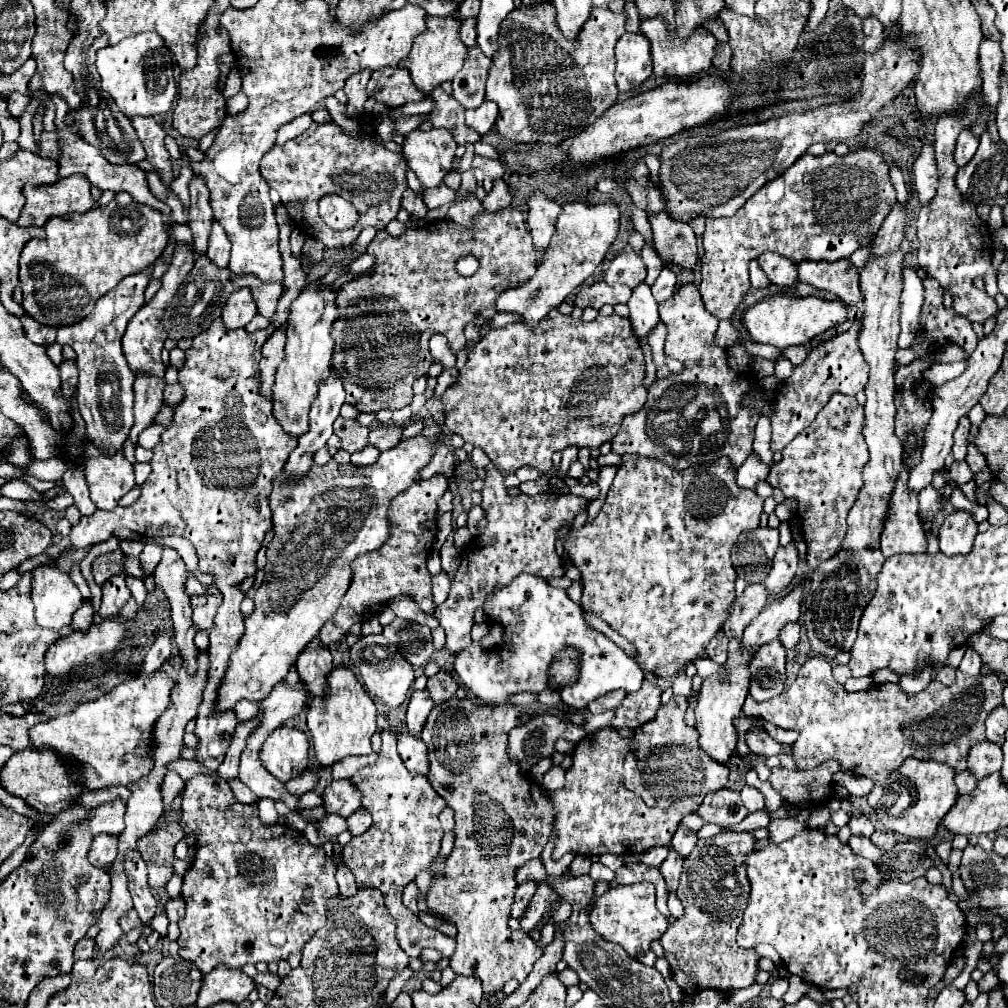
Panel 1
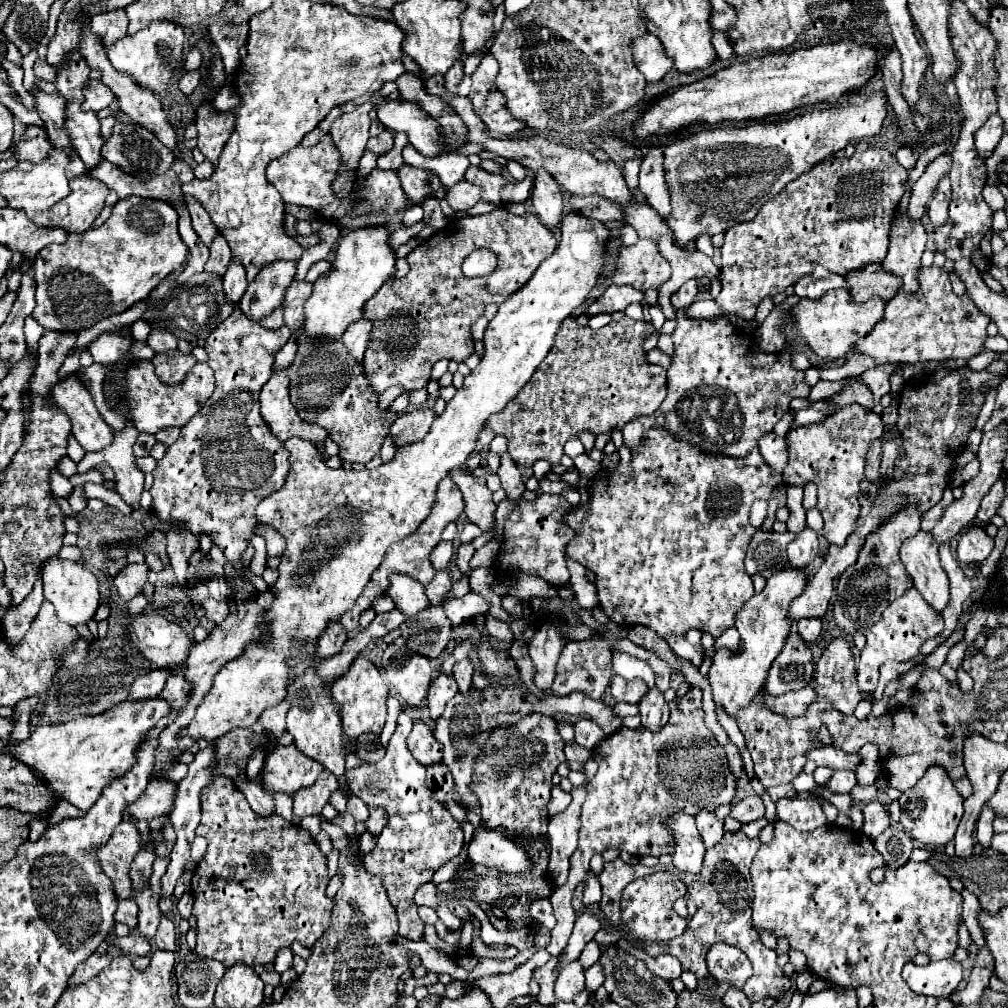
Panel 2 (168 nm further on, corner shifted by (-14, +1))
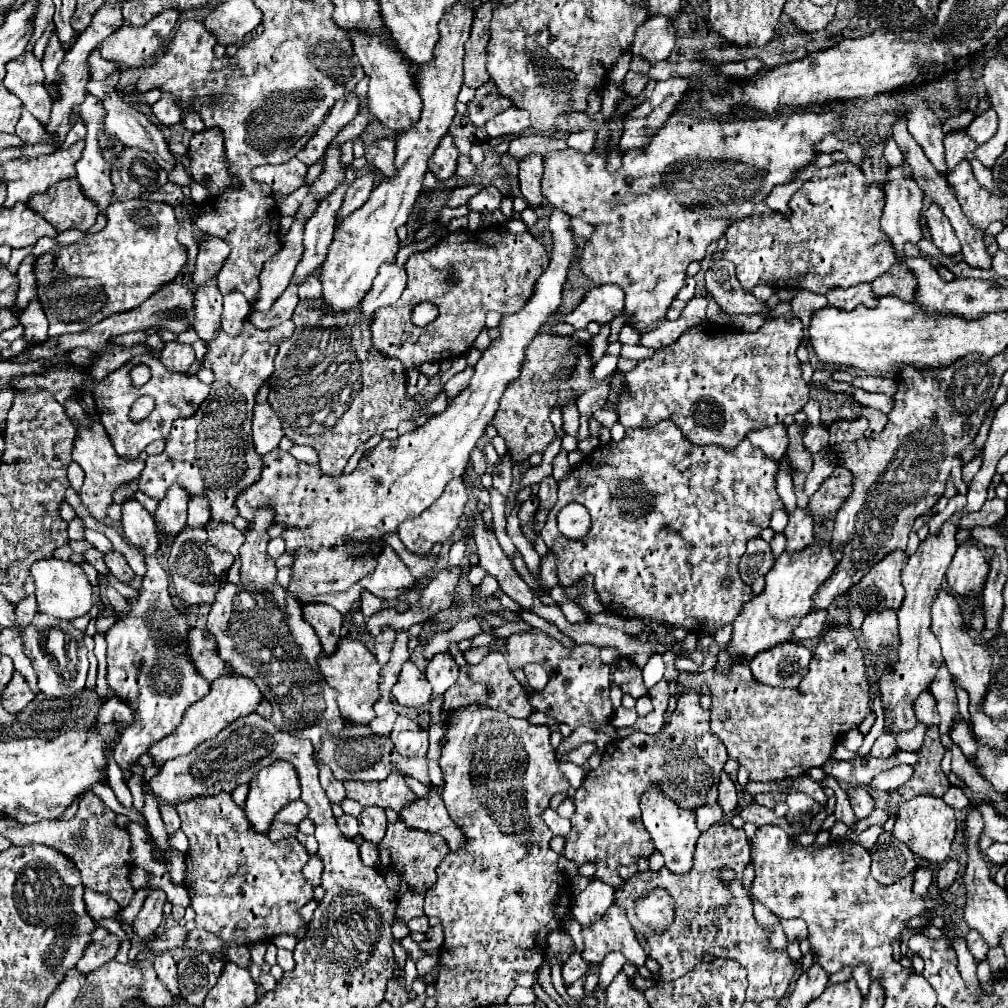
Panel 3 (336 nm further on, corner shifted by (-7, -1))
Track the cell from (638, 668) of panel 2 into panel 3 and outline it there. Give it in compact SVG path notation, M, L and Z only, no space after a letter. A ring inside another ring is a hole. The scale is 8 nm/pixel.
M652 655L648 659L648 663L644 665L642 673L644 673L644 685L648 689L654 687L664 677L664 661L662 661L662 655Z

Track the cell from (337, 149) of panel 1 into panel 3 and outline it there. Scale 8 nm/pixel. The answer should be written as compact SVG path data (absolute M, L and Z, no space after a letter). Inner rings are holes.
M292 157L292 161L286 161L282 165L264 165L264 167L256 167L252 171L252 177L256 181L268 183L272 187L272 193L276 197L286 197L290 193L294 193L306 177L308 165L304 165L298 157Z

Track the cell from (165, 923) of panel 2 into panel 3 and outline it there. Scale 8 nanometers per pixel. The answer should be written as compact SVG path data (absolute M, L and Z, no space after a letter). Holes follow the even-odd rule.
M160 953L154 957L154 969L160 977L160 981L164 981L164 985L168 987L168 991L178 997L178 981L176 981L176 963L172 959L170 953Z

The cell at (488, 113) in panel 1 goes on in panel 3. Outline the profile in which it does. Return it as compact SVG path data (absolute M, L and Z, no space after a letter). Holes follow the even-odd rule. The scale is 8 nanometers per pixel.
M510 107L504 113L492 117L486 125L486 133L490 137L506 137L506 135L520 135L522 131L526 131L530 127L530 119L528 119L528 111L518 109L518 107Z

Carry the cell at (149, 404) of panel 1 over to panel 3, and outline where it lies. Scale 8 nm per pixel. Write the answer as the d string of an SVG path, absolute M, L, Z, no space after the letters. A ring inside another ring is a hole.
M172 341L162 347L158 359L160 359L160 363L164 363L164 367L168 371L182 371L184 373L196 357L194 357L192 345L180 345L180 343Z

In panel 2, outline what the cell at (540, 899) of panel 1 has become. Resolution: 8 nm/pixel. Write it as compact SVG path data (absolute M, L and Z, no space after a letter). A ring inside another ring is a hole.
M691 687L685 697L669 703L669 723L651 733L645 727L627 729L607 737L593 749L593 757L599 761L599 771L587 787L587 801L581 811L579 847L571 855L569 879L563 887L551 895L551 905L557 917L557 925L551 931L551 943L547 953L557 957L573 931L575 913L571 897L575 887L585 879L589 871L589 859L603 853L605 847L617 847L629 855L653 855L661 857L675 849L675 841L667 835L667 829L659 819L663 815L685 811L697 815L699 811L715 811L719 805L731 803L735 797L737 781L727 767L725 749L717 743L713 733L703 723L701 689Z

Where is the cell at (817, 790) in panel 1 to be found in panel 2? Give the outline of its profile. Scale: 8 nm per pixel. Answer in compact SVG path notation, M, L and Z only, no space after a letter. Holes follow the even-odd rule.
M775 785L769 789L769 795L771 799L777 803L777 799L783 799L783 797L795 797L795 789L791 785Z

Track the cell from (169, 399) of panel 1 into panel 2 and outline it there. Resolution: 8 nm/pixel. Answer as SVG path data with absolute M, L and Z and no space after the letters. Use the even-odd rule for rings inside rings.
M137 361L125 373L125 387L117 387L115 383L104 384L103 392L106 397L114 397L117 403L125 405L131 415L131 423L139 433L157 435L167 427L183 427L211 397L215 389L213 371L207 363L197 363L179 385L165 385L157 375L151 361Z

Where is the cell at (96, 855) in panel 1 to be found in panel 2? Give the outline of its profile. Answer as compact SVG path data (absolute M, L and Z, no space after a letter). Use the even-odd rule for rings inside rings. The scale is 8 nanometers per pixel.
M117 825L107 843L97 847L97 861L103 873L113 881L113 891L119 899L129 899L133 883L129 865L139 851L139 831L135 825Z

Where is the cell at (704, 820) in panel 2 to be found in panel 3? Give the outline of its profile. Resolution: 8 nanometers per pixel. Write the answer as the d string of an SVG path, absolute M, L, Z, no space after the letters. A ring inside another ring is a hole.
M718 803L704 805L704 807L696 809L696 825L698 825L700 831L706 831L708 827L720 823L722 817L724 817L724 813L722 813L722 809L720 809Z

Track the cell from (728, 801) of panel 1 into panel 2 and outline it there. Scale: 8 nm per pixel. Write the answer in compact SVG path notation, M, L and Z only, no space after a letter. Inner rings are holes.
M757 795L747 797L747 799L743 799L741 803L733 805L733 809L731 809L731 813L729 813L729 817L737 819L737 821L741 821L741 823L757 821L757 819L761 819L763 815L765 815L765 805L763 805L761 797L757 797Z

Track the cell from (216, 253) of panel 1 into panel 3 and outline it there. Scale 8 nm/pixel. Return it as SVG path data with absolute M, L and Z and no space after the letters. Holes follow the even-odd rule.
M226 293L224 295L224 309L222 309L222 329L228 335L238 335L242 329L242 323L248 319L250 315L250 305L248 301L244 301L244 295L240 293Z

